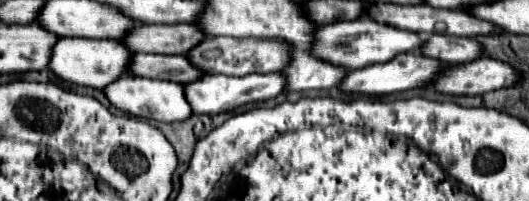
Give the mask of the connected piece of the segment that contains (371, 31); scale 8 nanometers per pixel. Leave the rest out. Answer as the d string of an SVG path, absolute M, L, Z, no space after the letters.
M361 17L355 21L337 21L329 25L321 25L321 31L317 33L315 51L321 55L321 59L329 59L329 63L339 63L349 69L363 69L375 63L385 63L399 53L415 53L421 51L423 39L419 33L397 29L387 23L377 23L369 17Z

